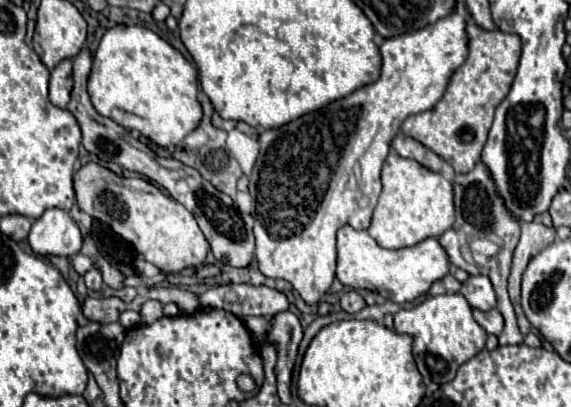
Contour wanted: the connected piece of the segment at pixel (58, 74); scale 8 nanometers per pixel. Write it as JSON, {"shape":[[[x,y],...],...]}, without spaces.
{"shape":[[[62,60],[52,72],[50,72],[50,102],[58,108],[66,108],[70,100],[74,80],[72,80],[72,62]]]}

